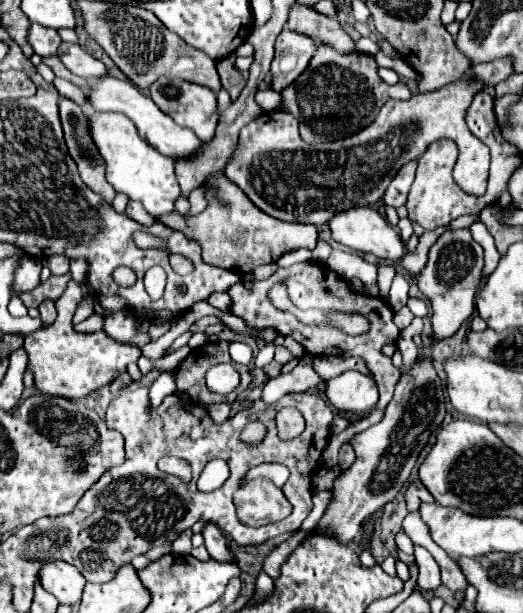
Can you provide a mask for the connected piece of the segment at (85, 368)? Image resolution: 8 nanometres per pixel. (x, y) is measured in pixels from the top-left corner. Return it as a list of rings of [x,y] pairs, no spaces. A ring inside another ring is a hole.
[[[70,281],[62,297],[56,301],[58,319],[32,335],[24,337],[24,349],[28,353],[28,371],[34,375],[34,385],[48,395],[58,397],[84,397],[102,385],[112,383],[118,375],[126,371],[130,361],[138,361],[140,349],[130,345],[120,345],[106,337],[106,333],[76,333],[72,329],[70,317],[82,299],[82,289],[76,281]]]

